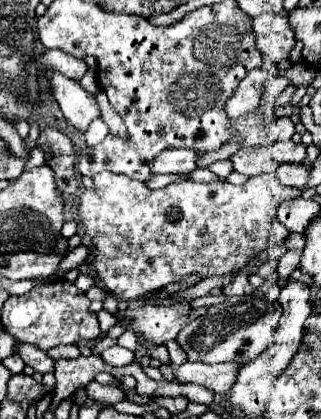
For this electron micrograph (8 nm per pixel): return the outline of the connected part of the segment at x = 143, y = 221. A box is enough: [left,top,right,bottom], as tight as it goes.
[77,171,299,301]

